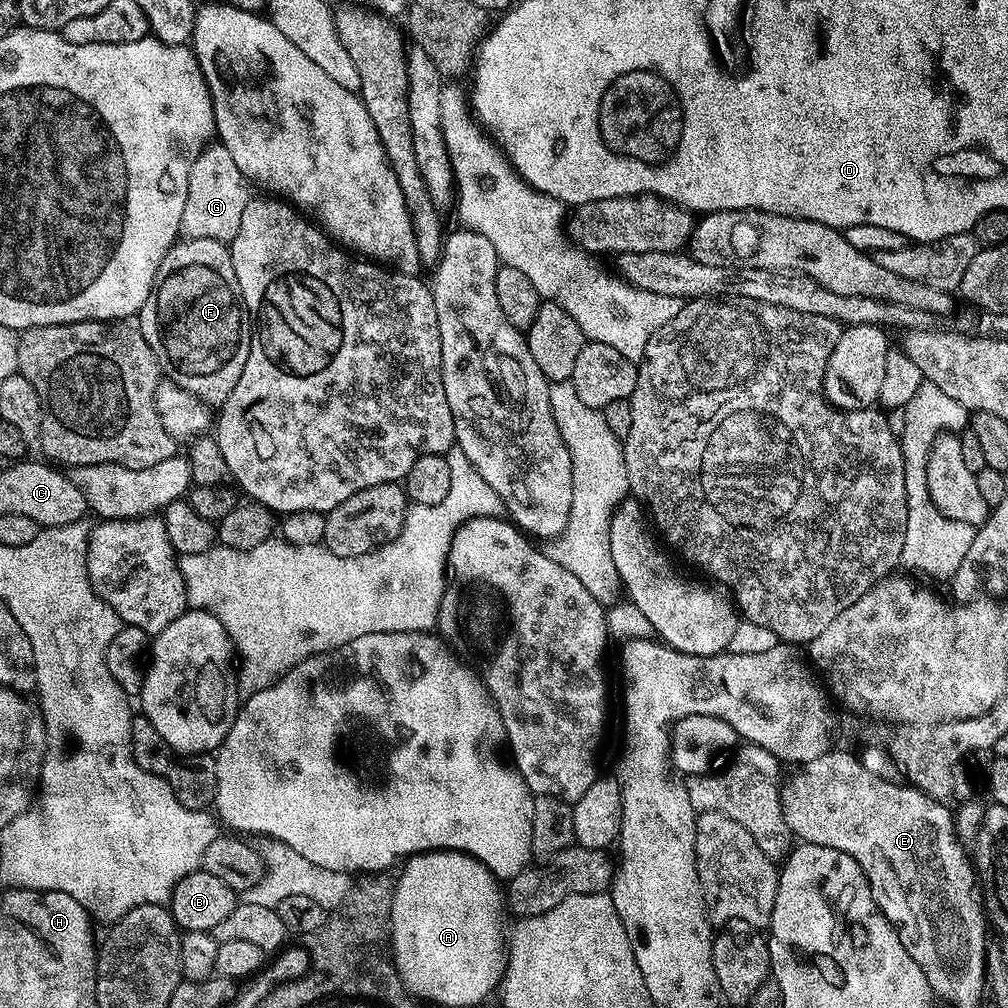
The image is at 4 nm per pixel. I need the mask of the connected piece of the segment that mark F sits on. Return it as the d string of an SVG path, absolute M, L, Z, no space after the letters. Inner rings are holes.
M214 238L177 239L176 243L173 244L170 251L166 254L164 261L160 264L160 275L153 283L146 302L141 306L138 319L142 334L154 354L154 358L160 363L161 373L167 379L178 382L178 386L182 386L182 390L190 390L190 394L202 398L204 404L223 406L226 398L230 398L230 390L234 390L234 386L238 386L238 378L242 378L242 370L246 366L246 358L250 358L250 346L252 345L252 322L248 315L248 310L244 306L242 286L238 286L238 274L234 274L234 262L232 261L229 245L225 241L215 240Z

